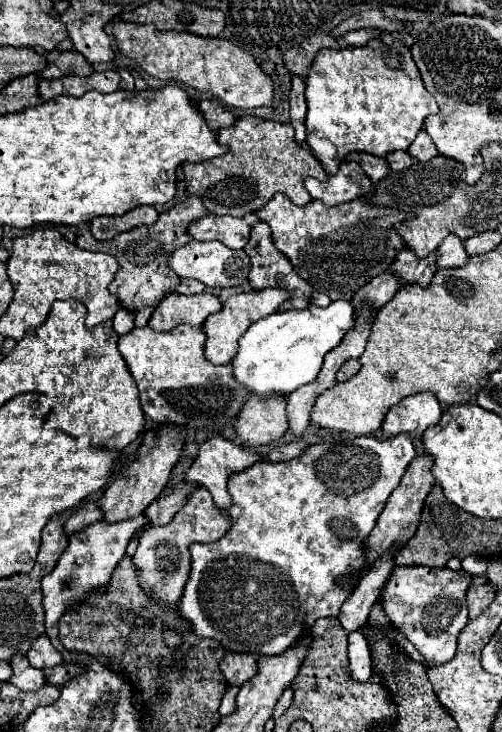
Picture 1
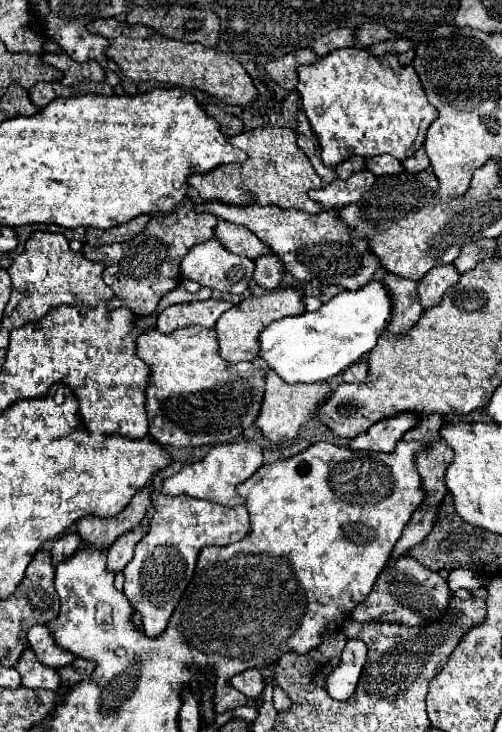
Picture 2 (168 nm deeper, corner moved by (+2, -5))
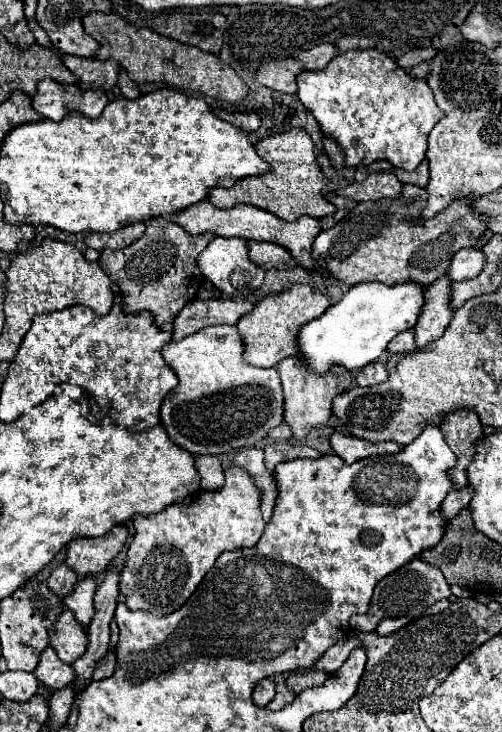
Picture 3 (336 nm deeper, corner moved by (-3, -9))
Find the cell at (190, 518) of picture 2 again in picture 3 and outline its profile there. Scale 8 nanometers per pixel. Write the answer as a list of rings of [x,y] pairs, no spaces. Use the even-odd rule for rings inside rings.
[[[238,466],[226,470],[226,484],[222,490],[198,490],[190,494],[182,504],[172,504],[158,514],[136,516],[132,524],[134,540],[128,548],[126,564],[120,572],[120,594],[126,598],[124,602],[130,610],[146,610],[156,616],[166,616],[178,610],[190,598],[190,594],[196,590],[196,586],[202,582],[202,578],[222,552],[250,548],[258,544],[266,526],[260,512],[260,490],[252,476]]]

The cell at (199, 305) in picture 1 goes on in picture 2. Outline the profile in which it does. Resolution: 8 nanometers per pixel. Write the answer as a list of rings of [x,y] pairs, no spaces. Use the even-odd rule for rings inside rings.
[[[209,298],[209,300],[173,304],[159,314],[157,330],[163,332],[163,334],[171,334],[179,328],[193,326],[193,324],[199,324],[203,328],[213,328],[217,318],[225,310],[229,310],[231,306],[233,306],[233,302],[227,302],[227,300],[221,300],[221,298],[219,300]]]

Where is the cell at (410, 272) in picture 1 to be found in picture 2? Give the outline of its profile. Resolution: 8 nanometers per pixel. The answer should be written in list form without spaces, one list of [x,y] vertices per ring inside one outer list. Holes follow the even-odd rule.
[[[385,272],[381,282],[389,288],[389,296],[393,296],[393,320],[387,328],[397,334],[409,330],[423,312],[421,302],[417,302],[417,282],[401,278],[393,272]]]

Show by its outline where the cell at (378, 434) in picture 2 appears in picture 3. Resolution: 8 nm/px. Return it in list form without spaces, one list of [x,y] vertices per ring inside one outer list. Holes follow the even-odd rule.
[[[334,432],[334,436],[330,436],[330,446],[332,446],[332,452],[338,454],[346,464],[352,464],[368,456],[376,456],[376,454],[396,454],[402,448],[396,442],[374,444],[356,436],[346,436],[342,432]]]

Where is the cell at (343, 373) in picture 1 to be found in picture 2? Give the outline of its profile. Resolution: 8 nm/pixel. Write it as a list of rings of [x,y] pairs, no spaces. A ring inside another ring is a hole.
[[[367,362],[353,364],[353,368],[347,368],[341,376],[343,376],[343,382],[363,382],[367,376]]]

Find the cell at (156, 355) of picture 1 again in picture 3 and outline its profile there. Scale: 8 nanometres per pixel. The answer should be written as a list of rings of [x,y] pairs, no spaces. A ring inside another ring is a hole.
[[[210,326],[180,342],[170,342],[162,348],[168,366],[178,374],[180,384],[164,398],[160,418],[170,440],[194,456],[200,454],[230,454],[256,446],[266,438],[268,430],[282,424],[282,384],[276,368],[258,368],[244,358],[242,334],[236,326]]]

